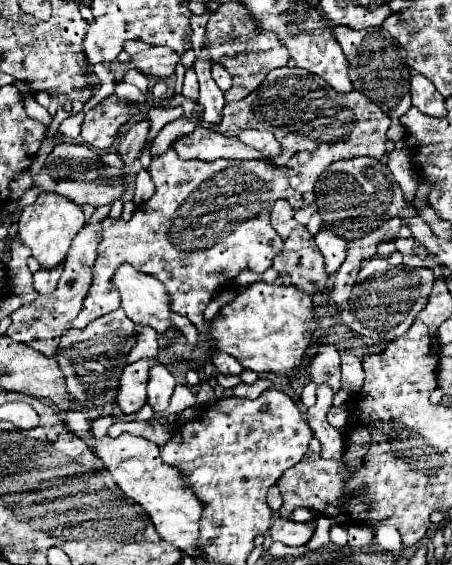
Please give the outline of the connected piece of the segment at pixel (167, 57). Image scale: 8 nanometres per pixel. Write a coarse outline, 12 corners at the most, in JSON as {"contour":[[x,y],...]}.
{"contour":[[150,46],[132,56],[146,76],[174,74],[180,56],[168,46]]}

